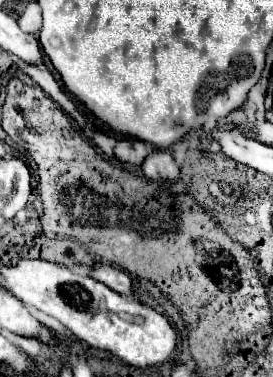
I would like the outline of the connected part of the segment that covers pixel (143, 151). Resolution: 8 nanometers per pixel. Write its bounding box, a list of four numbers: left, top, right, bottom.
[115,139,147,167]

